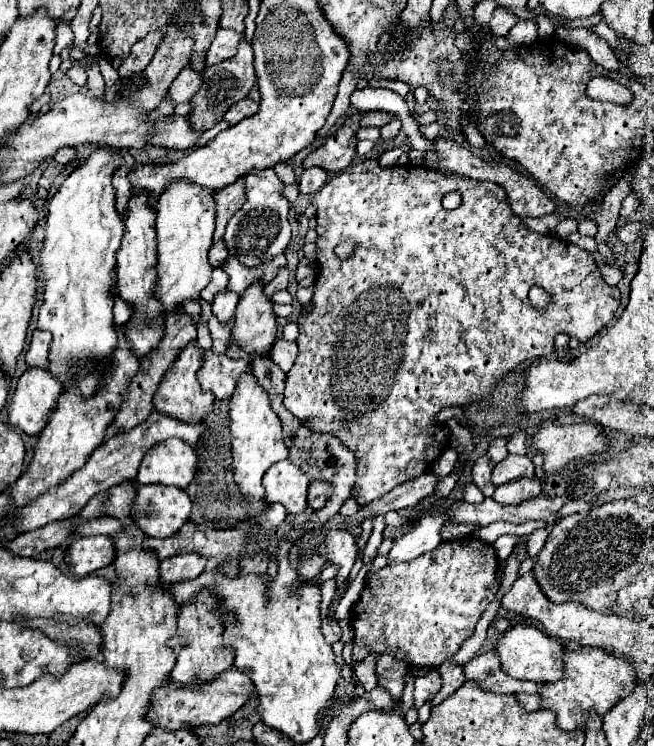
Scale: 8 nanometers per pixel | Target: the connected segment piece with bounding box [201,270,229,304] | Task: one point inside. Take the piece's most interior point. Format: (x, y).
(218, 283)

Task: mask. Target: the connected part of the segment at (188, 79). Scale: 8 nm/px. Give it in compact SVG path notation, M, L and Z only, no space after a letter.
M185 66L183 72L179 72L179 76L173 80L173 84L167 92L167 96L171 98L171 104L177 106L181 102L189 102L195 96L195 92L199 90L201 80L203 80L201 74L195 74L195 70Z

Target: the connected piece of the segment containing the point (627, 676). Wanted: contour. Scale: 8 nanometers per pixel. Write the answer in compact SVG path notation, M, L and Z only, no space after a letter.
M577 648L563 654L563 678L557 682L543 682L539 688L541 708L555 712L561 730L577 730L587 724L587 710L599 710L599 716L637 684L633 668L627 660L603 652L601 648Z

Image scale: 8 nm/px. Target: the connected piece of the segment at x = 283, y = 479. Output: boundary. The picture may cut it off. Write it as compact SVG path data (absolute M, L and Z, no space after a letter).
M289 460L273 464L263 476L265 502L281 502L287 514L299 514L307 508L307 486L309 478Z

